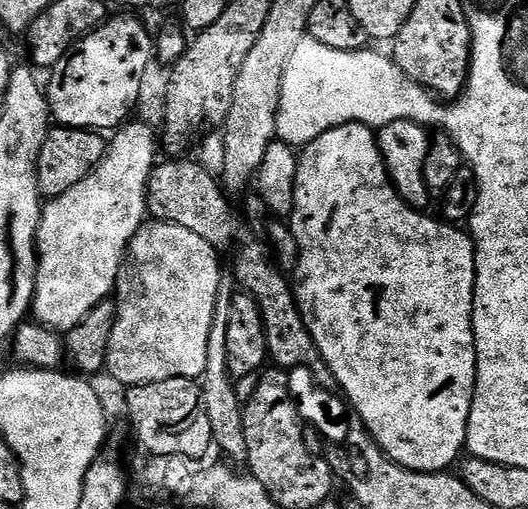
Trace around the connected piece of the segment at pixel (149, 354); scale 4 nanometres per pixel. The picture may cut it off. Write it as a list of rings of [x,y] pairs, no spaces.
[[[152,220],[140,225],[140,229],[134,234],[134,238],[128,244],[126,262],[120,265],[120,273],[116,279],[114,289],[114,303],[116,306],[116,321],[114,330],[110,330],[110,346],[108,347],[107,375],[112,375],[123,386],[135,386],[149,384],[150,382],[166,382],[166,378],[186,378],[199,381],[206,370],[206,346],[210,343],[210,326],[214,326],[214,310],[218,302],[218,290],[220,289],[221,253],[206,238],[194,234],[194,230],[186,230],[186,226],[171,224],[165,220]]]

